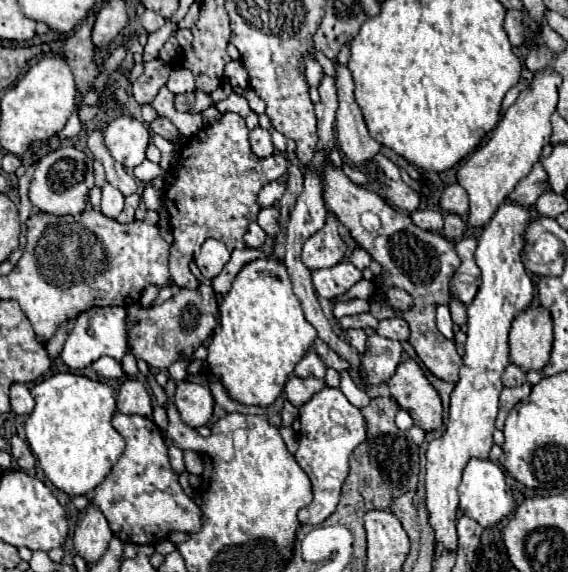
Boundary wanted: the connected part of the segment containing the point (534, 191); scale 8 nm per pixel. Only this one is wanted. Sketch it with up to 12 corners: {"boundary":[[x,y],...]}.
{"boundary":[[536,162],[518,182],[510,200],[534,208],[548,192],[548,174]]}

